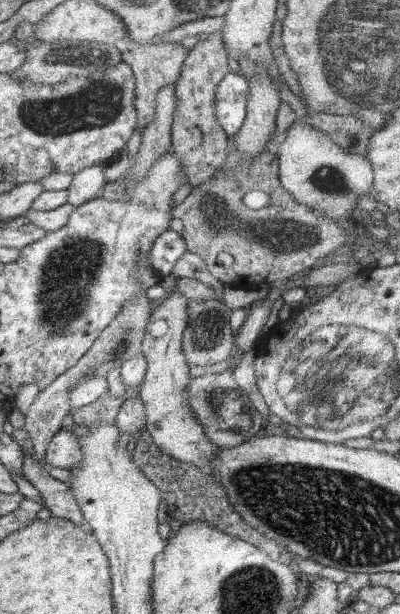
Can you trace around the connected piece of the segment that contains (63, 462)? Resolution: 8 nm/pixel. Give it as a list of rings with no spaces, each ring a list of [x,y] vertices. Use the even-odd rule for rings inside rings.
[[[60,429],[50,441],[44,462],[49,468],[70,470],[83,459],[83,450],[77,436],[72,430]]]

